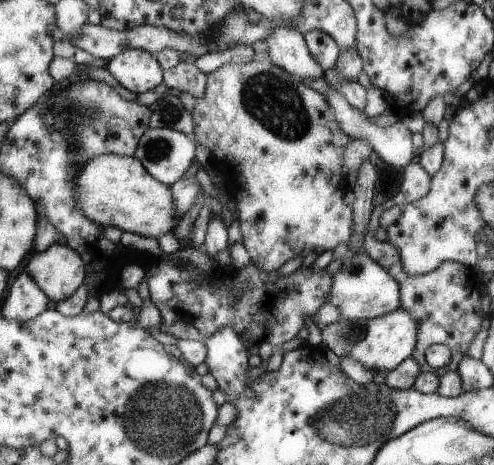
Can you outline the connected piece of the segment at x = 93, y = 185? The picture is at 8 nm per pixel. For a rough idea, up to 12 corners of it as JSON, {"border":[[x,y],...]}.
{"border":[[134,156],[86,159],[77,203],[103,228],[152,237],[180,220]]}

